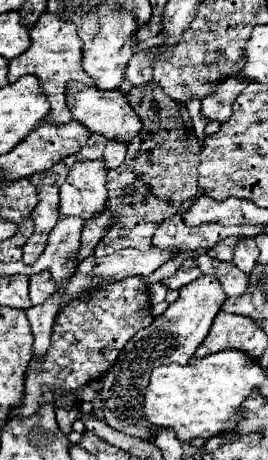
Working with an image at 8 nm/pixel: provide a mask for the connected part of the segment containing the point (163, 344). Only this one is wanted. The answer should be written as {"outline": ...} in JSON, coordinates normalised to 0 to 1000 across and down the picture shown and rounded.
{"outline":[[[746,600],[739,609],[672,626],[672,648],[649,661],[634,661],[612,683],[575,691],[575,700],[552,713],[507,722],[507,730],[478,739],[433,791],[418,796],[418,804],[396,809],[381,822],[381,848],[366,852],[366,861],[381,874],[388,917],[403,917],[433,935],[455,935],[478,948],[522,952],[530,961],[567,957],[560,952],[567,926],[552,922],[552,913],[537,913],[537,900],[530,900],[537,843],[552,839],[567,800],[612,796],[634,787],[657,787],[679,796],[701,791],[731,757],[769,735],[791,709],[791,696],[813,683],[836,652],[843,652],[843,639],[828,635],[821,613],[799,600]]]}

